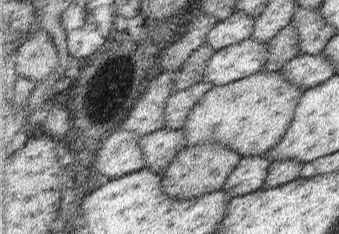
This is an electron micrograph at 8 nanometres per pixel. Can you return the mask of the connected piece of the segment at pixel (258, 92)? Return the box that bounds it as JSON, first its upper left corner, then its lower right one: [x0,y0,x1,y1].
[183,69,306,157]

